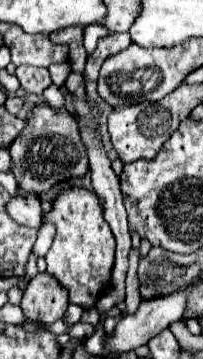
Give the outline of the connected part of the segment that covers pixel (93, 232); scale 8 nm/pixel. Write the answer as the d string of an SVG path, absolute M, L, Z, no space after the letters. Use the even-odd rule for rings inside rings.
M84 188L64 190L54 202L54 210L50 214L44 214L44 222L52 222L56 226L54 244L46 254L48 274L52 274L60 286L68 290L68 300L72 304L78 304L84 310L96 308L98 296L110 284L116 246L110 226L102 216L98 196Z

